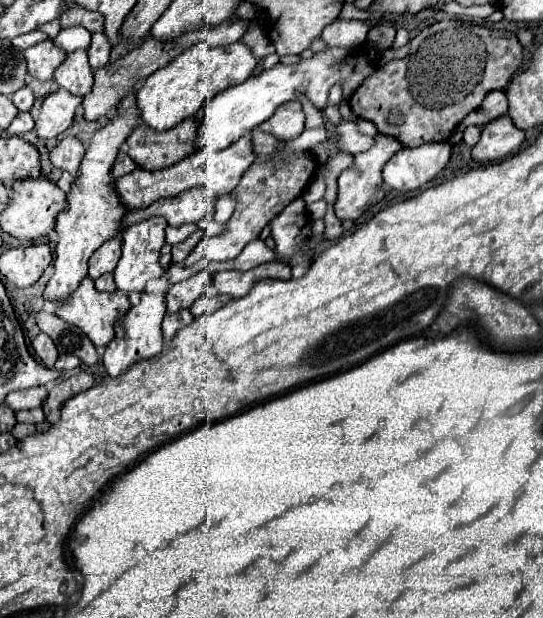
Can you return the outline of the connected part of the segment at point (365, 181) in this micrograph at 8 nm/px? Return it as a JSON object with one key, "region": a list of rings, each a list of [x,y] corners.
{"region":[[[377,135],[375,137],[375,145],[363,153],[357,153],[355,155],[355,167],[353,169],[347,169],[339,175],[339,193],[337,193],[337,201],[335,201],[335,215],[341,221],[345,219],[357,219],[365,209],[367,209],[367,203],[371,201],[371,197],[384,197],[384,192],[377,191],[377,187],[381,187],[383,183],[381,171],[383,169],[383,163],[387,163],[389,157],[393,157],[399,149],[403,149],[403,145],[395,139],[395,137],[389,137],[389,135]]]}

